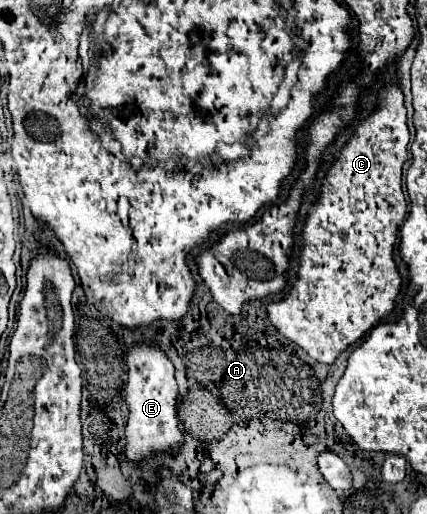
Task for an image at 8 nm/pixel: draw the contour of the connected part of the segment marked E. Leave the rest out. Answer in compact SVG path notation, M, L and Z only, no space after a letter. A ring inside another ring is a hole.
M136 345L128 355L128 383L126 401L130 417L126 425L124 455L130 463L138 465L156 453L176 455L180 451L184 433L178 429L178 385L174 379L174 365L156 345Z

